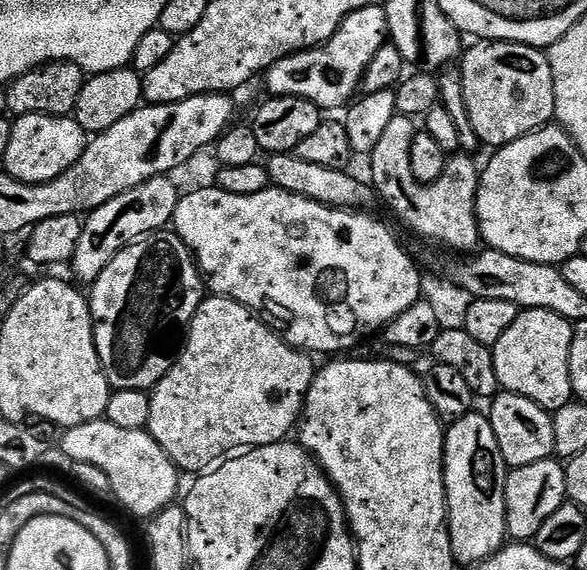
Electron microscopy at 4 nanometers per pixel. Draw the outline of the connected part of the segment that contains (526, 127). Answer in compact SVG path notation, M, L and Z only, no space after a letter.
M488 40L483 43L475 42L471 49L464 51L461 56L461 75L463 78L465 110L469 114L469 122L473 122L473 130L477 134L480 145L491 147L491 150L504 148L506 144L517 142L517 138L528 136L538 128L546 128L555 120L555 91L553 90L553 70L547 61L547 52L538 48L531 48L528 44L510 44L504 40Z

